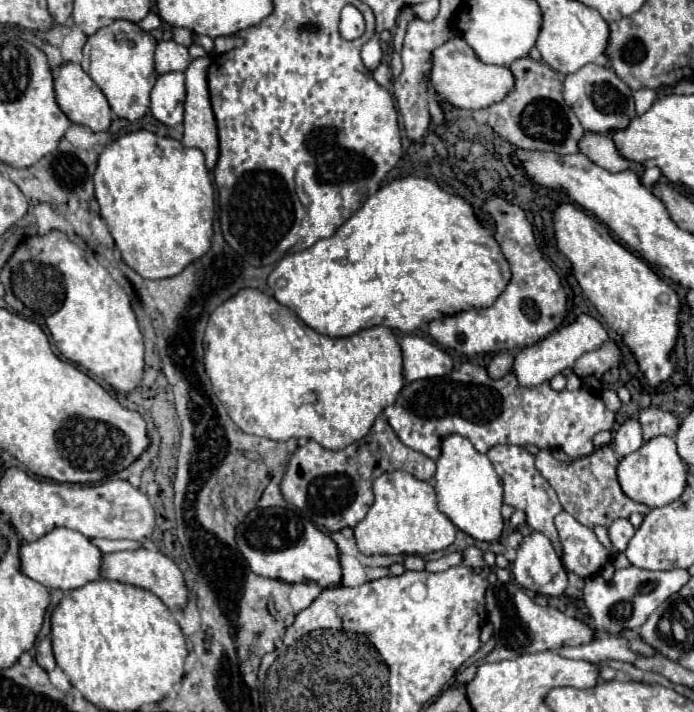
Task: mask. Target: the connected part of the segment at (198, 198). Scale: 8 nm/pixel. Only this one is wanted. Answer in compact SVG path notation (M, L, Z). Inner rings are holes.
M147 130L125 134L99 156L95 170L95 198L123 262L143 278L159 280L177 276L211 248L215 190L211 173L205 168L203 152L197 148L187 148L173 138L159 138Z

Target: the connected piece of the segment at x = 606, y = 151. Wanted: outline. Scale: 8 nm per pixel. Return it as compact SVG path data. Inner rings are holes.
M585 132L583 140L579 142L581 154L585 154L589 160L593 160L597 166L609 170L609 172L623 172L629 168L629 160L623 158L613 142L611 136L597 136L595 132Z

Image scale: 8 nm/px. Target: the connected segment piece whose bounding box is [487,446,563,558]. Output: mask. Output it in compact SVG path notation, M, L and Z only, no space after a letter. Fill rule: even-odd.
M493 446L487 452L487 456L493 462L495 472L503 480L503 488L505 488L503 502L511 504L513 508L525 510L529 528L533 528L537 532L543 532L547 538L551 538L553 548L555 548L555 552L561 558L563 556L563 548L561 548L561 542L559 542L559 536L557 536L557 530L555 530L554 518L563 510L563 506L559 504L558 496L555 494L555 490L549 486L549 482L535 470L533 454L529 454L521 446Z

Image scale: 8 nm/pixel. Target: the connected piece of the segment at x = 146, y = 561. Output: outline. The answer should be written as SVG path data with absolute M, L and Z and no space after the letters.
M139 548L139 550L103 554L101 556L101 576L107 580L117 580L123 584L145 588L153 592L155 596L159 596L167 608L183 608L187 604L187 588L183 582L183 574L177 568L177 564L161 552Z

